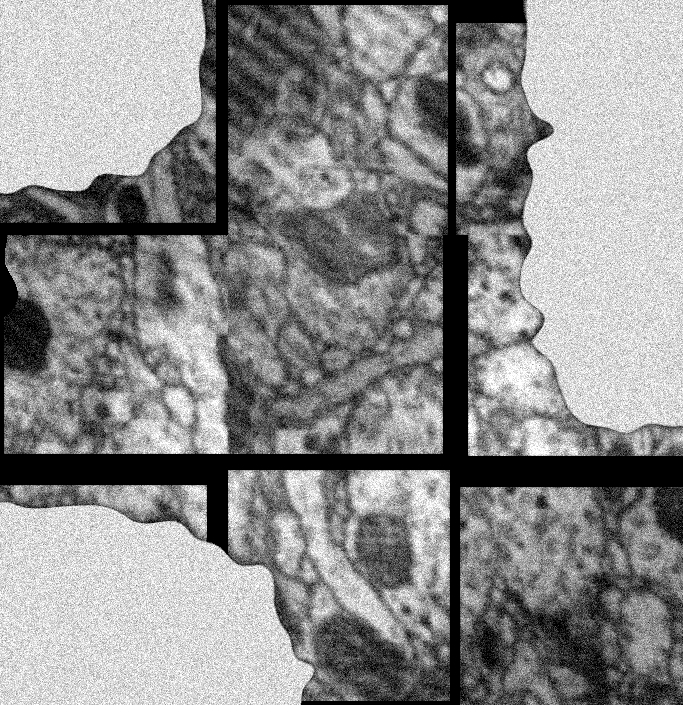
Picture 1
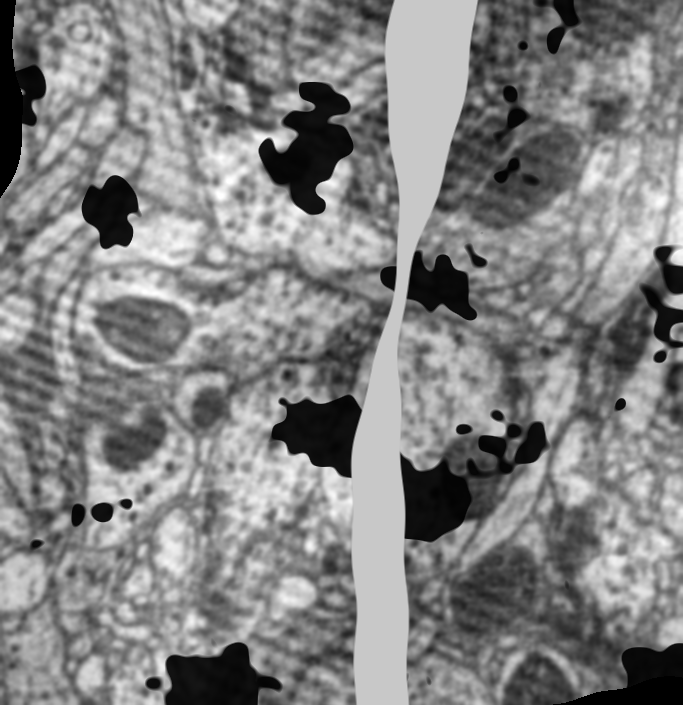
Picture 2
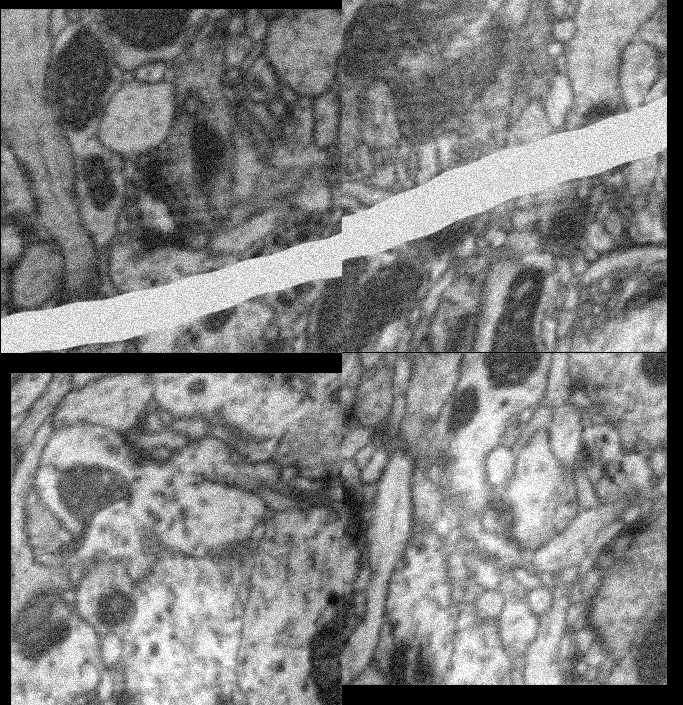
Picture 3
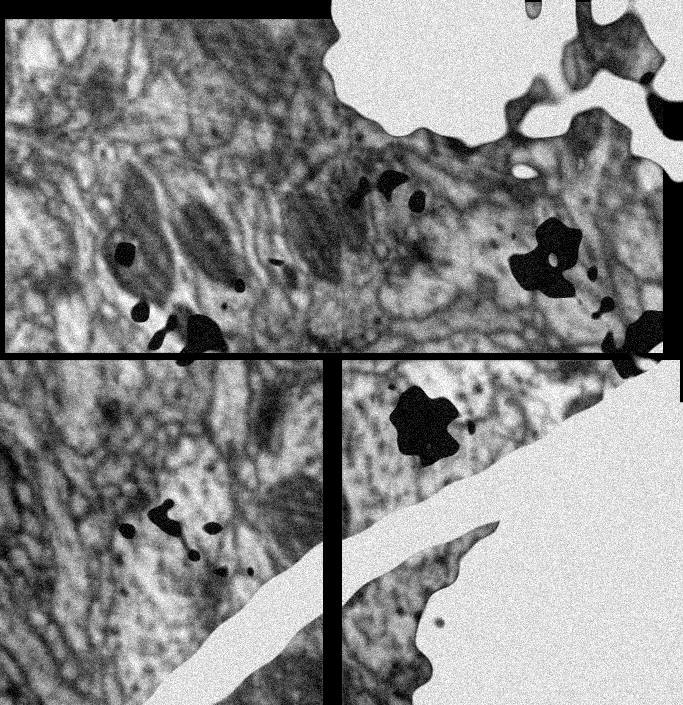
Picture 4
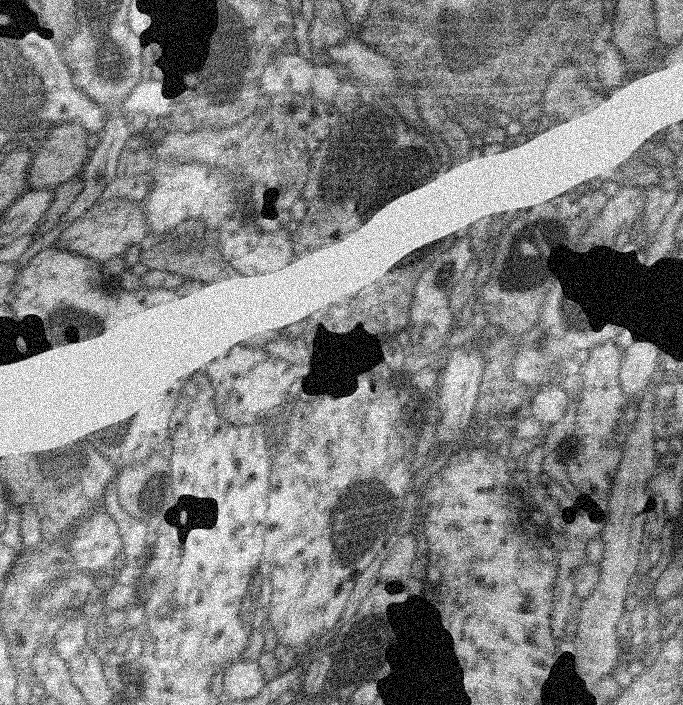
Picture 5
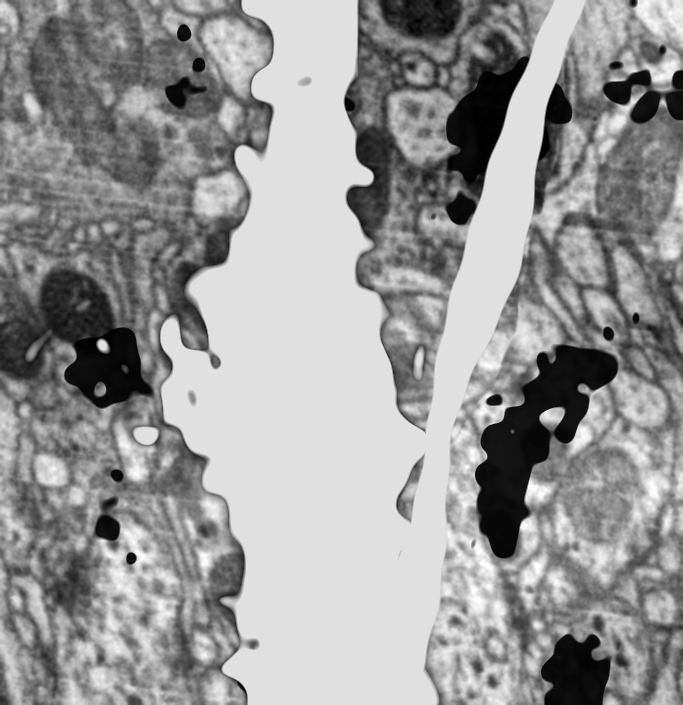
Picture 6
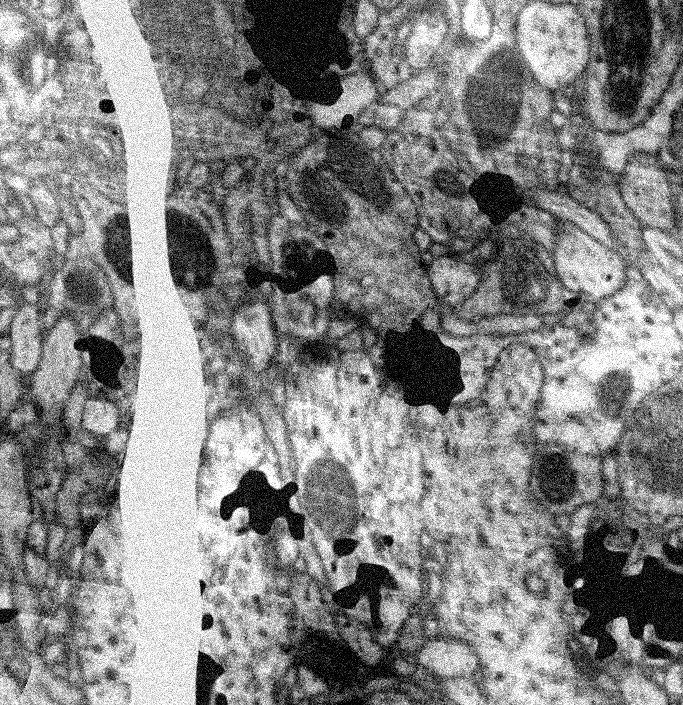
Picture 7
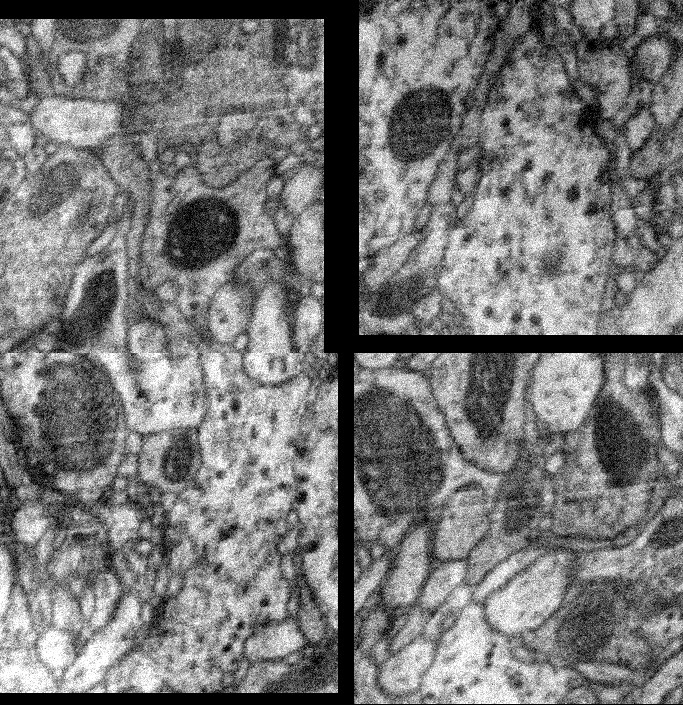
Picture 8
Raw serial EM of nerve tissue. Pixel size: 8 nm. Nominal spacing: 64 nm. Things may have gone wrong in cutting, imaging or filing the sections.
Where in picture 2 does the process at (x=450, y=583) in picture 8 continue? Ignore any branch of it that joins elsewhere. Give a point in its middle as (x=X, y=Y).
(x=70, y=221)

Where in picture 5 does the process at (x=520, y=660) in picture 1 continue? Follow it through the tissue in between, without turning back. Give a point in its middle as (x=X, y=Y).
(x=242, y=680)

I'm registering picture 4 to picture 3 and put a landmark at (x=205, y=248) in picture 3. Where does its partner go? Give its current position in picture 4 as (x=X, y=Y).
(x=466, y=188)

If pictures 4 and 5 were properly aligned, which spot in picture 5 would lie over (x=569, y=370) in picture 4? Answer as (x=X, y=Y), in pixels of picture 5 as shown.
(x=111, y=289)

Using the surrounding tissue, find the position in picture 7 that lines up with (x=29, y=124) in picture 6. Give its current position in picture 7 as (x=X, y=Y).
(x=92, y=66)

